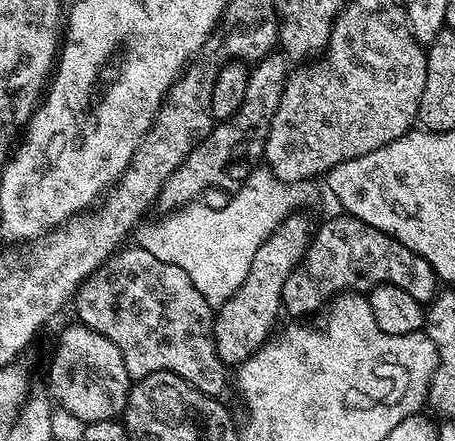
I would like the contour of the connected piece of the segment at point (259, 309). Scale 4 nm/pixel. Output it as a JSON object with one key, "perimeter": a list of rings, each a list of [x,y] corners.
{"perimeter":[[[254,279],[250,287],[241,287],[238,294],[226,303],[225,307],[217,312],[214,325],[214,340],[218,346],[218,354],[223,357],[234,355],[235,364],[241,365],[249,361],[252,356],[263,350],[267,346],[270,334],[274,331],[274,322],[278,319],[278,314],[283,314],[282,290],[284,284],[282,279]]]}

